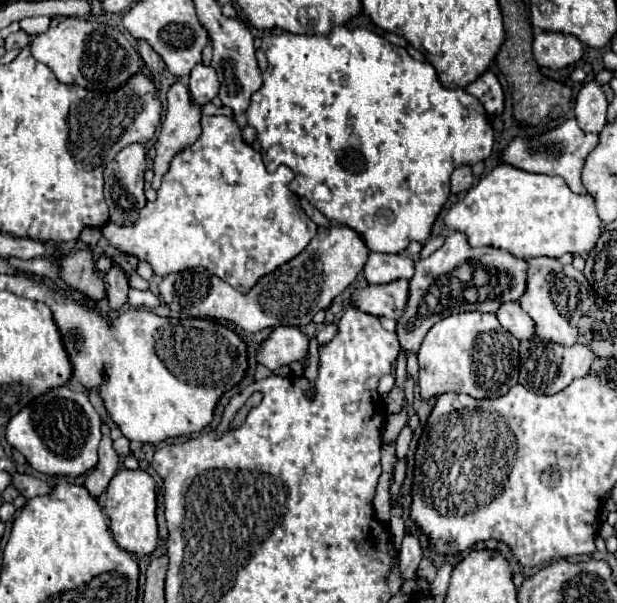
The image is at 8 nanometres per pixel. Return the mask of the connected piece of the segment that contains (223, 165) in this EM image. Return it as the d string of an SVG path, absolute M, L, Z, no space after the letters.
M201 116L201 136L189 144L187 148L183 148L181 152L177 152L169 164L169 170L167 174L163 176L163 182L161 182L161 188L157 190L157 200L155 202L147 202L141 210L139 210L139 220L135 220L135 224L105 224L103 226L103 236L107 238L107 242L119 250L119 252L125 252L129 256L135 256L139 262L147 262L151 264L153 272L157 276L167 276L167 274L173 274L173 272L181 272L181 270L187 270L187 268L197 268L197 266L203 266L207 268L209 272L213 272L215 276L219 276L223 282L231 284L233 288L241 290L241 292L247 292L261 276L273 272L275 268L279 268L281 264L289 262L291 258L295 258L297 254L301 254L305 250L305 246L315 238L317 234L317 224L303 212L303 208L299 208L299 198L297 194L293 194L289 190L289 182L293 180L293 172L285 168L285 172L275 172L275 174L269 174L265 164L263 164L263 154L261 152L255 152L241 136L241 128L239 124L231 118L231 116Z

